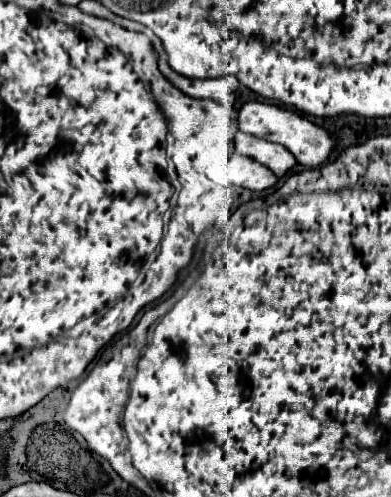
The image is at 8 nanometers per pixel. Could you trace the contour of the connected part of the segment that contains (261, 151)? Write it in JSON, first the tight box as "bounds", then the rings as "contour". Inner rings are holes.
{"bounds":[235,132,297,178],"contour":[[[243,132],[235,134],[235,152],[241,156],[247,156],[247,158],[253,158],[259,164],[271,168],[271,172],[277,178],[285,176],[297,164],[293,154],[285,146],[273,144],[273,142],[261,140],[257,136],[243,134]]]}

